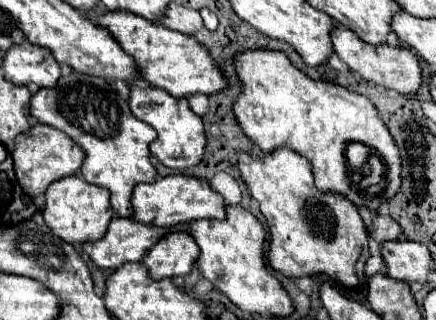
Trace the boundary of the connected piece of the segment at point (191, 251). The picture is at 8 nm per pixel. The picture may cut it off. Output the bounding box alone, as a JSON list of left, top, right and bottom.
[146,232,200,280]

